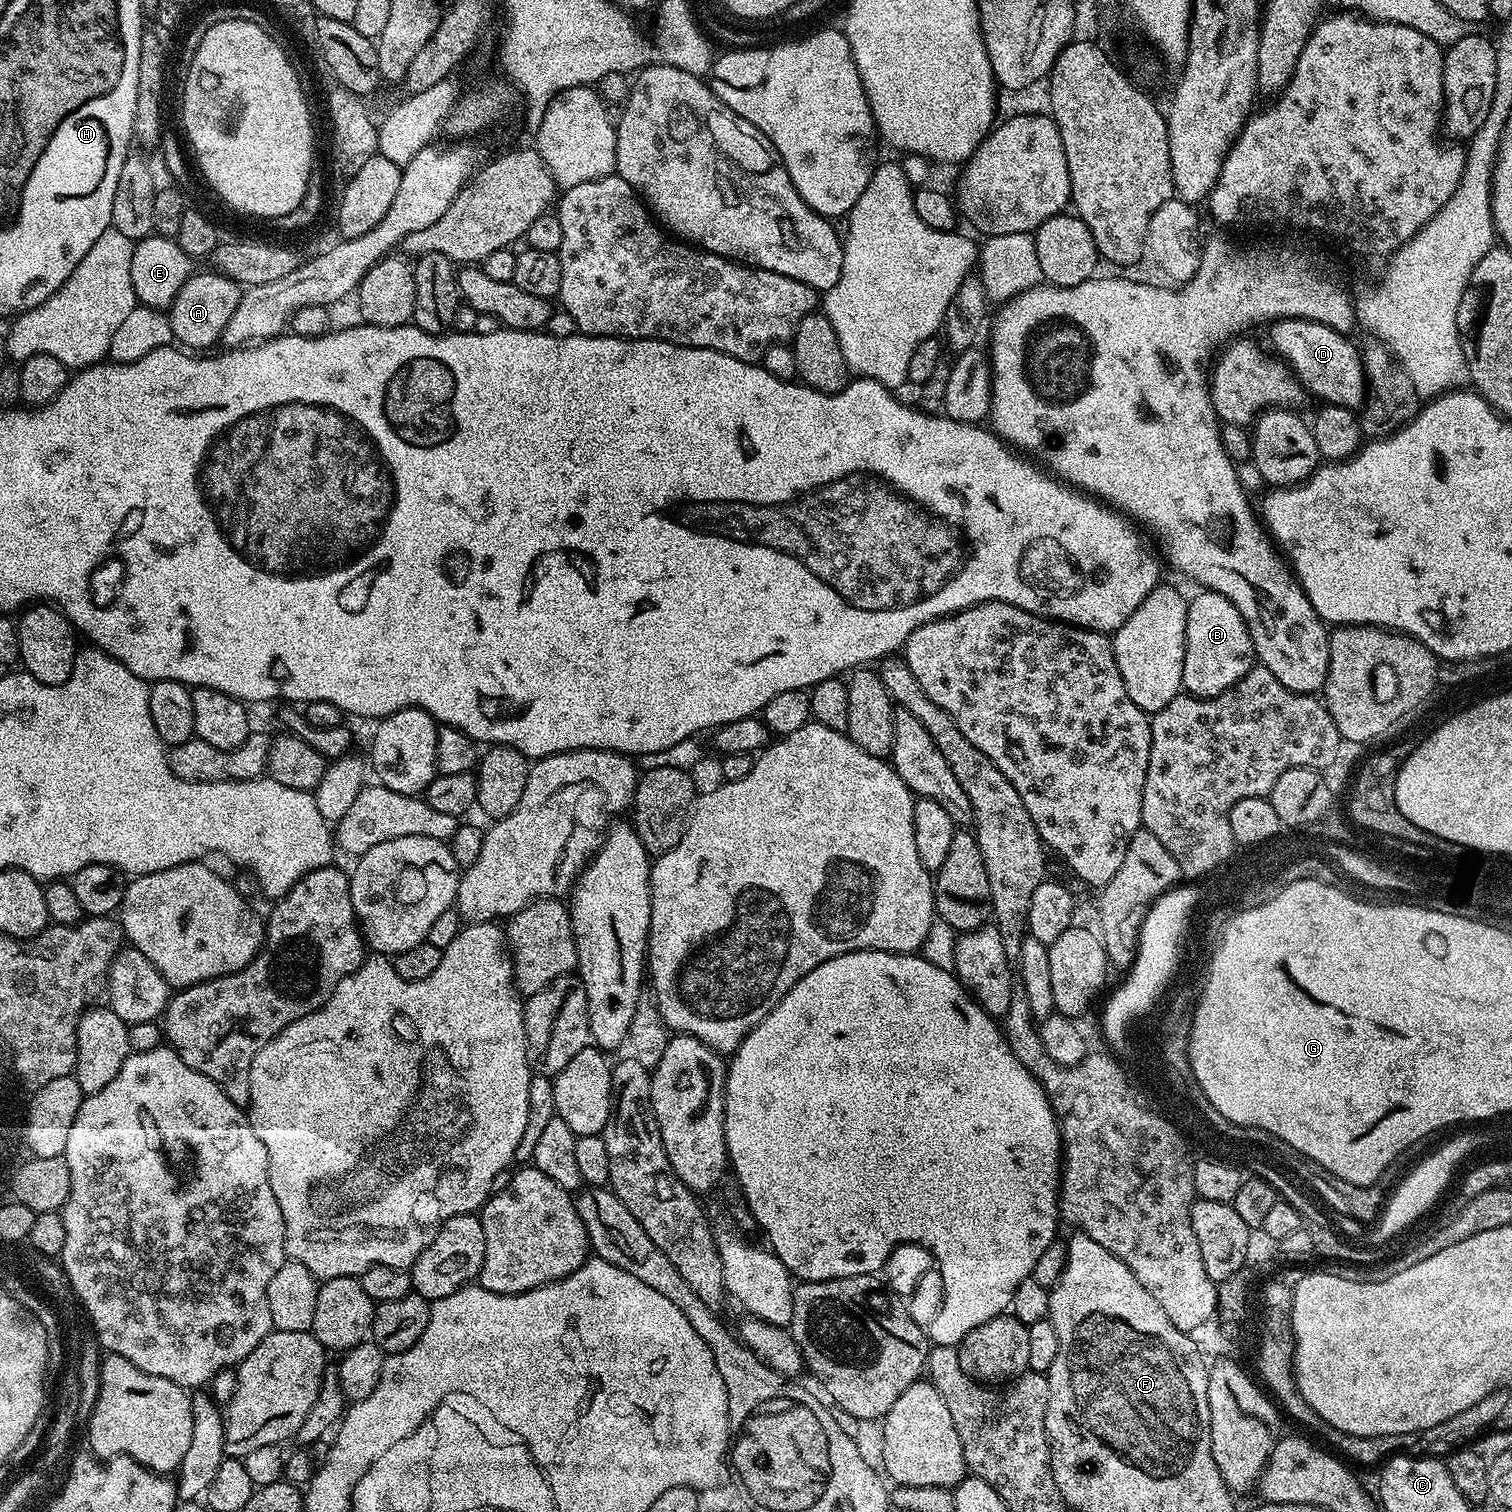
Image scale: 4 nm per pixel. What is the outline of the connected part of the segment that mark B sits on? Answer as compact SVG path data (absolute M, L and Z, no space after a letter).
M1200 590L1197 593L1188 601L1182 688L1189 696L1207 698L1222 694L1238 683L1254 667L1257 658L1250 630L1246 628L1238 606L1217 592Z

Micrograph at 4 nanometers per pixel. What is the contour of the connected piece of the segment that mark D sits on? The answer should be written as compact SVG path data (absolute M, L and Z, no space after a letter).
M1277 320L1275 323L1271 325L1267 329L1268 332L1268 340L1272 345L1270 345L1271 351L1275 353L1275 355L1279 356L1281 360L1285 361L1289 368L1292 369L1292 373L1296 375L1296 380L1304 387L1305 393L1311 394L1312 392L1314 395L1320 399L1320 402L1324 404L1337 404L1338 406L1346 406L1347 408L1351 408L1353 410L1359 409L1359 404L1363 402L1364 396L1365 400L1366 397L1369 395L1368 391L1368 380L1364 376L1364 362L1362 359L1362 352L1361 349L1358 347L1356 348L1356 344L1349 338L1345 333L1339 332L1338 330L1334 330L1330 326L1326 326L1325 324L1319 324L1318 322L1314 322L1313 320Z

